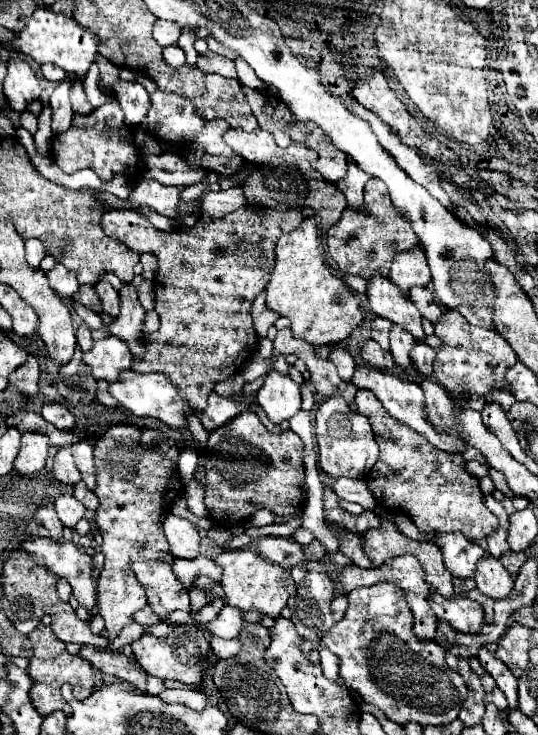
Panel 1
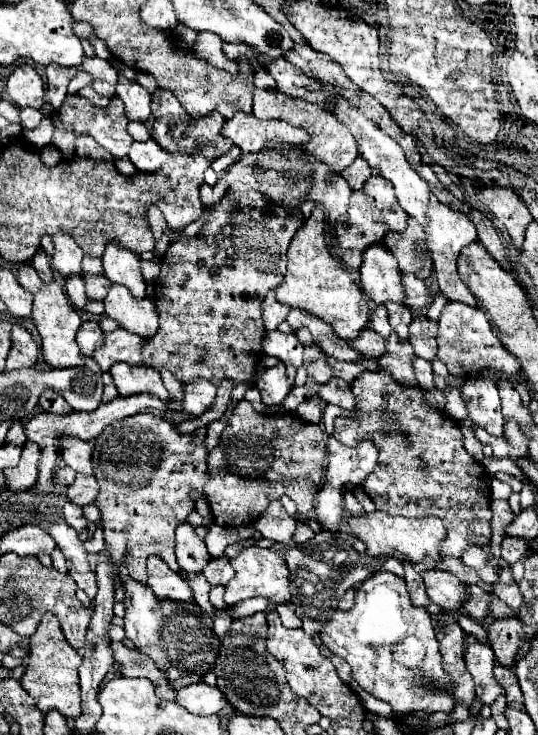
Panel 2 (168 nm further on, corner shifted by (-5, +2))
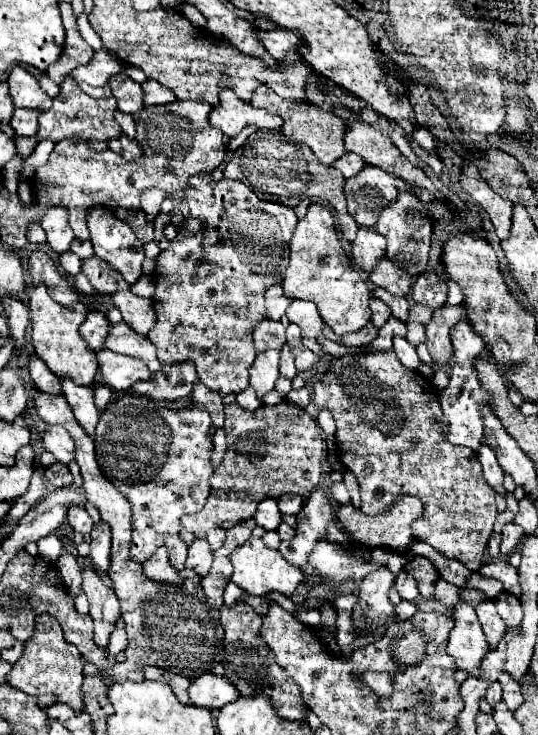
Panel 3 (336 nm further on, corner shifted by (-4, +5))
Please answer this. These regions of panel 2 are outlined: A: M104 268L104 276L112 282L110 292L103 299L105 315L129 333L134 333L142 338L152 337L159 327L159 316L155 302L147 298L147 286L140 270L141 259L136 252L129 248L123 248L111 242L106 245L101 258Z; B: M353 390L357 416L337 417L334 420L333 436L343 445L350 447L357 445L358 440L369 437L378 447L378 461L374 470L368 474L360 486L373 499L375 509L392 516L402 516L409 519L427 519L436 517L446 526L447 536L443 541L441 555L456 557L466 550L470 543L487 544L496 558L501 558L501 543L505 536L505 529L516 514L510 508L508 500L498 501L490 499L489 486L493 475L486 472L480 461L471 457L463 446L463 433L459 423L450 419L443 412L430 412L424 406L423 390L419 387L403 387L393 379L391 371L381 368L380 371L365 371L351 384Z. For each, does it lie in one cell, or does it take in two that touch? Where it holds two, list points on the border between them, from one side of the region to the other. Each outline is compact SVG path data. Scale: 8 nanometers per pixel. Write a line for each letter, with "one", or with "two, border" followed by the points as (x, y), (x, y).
A: two, border (112, 284), (121, 283), (135, 298), (146, 298)
B: two, border (491, 500), (489, 508), (492, 515), (488, 544)

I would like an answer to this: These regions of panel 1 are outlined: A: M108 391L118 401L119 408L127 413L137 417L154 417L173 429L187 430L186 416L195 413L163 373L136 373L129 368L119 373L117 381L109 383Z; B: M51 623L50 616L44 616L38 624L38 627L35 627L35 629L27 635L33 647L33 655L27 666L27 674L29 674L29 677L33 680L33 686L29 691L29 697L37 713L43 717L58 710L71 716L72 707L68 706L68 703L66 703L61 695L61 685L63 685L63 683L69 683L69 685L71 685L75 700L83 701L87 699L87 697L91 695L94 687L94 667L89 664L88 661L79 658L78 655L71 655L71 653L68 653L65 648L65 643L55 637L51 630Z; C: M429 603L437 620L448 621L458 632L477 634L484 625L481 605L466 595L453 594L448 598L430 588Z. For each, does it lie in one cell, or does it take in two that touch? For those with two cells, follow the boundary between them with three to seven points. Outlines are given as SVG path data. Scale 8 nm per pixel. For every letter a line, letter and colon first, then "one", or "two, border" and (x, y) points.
A: one
B: one
C: one

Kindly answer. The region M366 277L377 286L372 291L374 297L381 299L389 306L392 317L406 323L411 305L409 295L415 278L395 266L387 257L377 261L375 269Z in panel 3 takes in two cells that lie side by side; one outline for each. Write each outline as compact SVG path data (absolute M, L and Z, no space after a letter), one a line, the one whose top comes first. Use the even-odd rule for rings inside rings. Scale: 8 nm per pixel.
M387 257L376 262L375 269L366 276L375 286L389 291L398 297L408 297L411 292L414 277L401 270Z
M375 288L372 291L374 297L381 299L389 309L391 309L392 317L399 318L403 323L406 323L407 317L409 317L409 309L411 305L410 297L398 297L395 294L390 294L389 291Z

